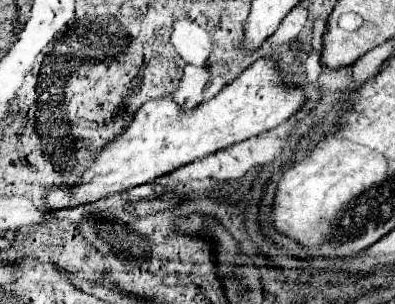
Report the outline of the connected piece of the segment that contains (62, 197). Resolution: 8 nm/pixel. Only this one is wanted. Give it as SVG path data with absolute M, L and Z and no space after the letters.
M261 57L251 67L247 67L233 83L223 87L213 99L203 101L191 109L179 105L173 97L161 97L147 101L125 133L117 135L109 145L105 145L95 163L83 173L77 187L71 193L51 191L45 195L47 207L63 209L93 203L97 199L121 193L135 185L155 181L187 163L193 163L211 151L241 143L245 139L257 137L293 117L307 97L301 87L289 87L283 83L283 73L275 59Z

